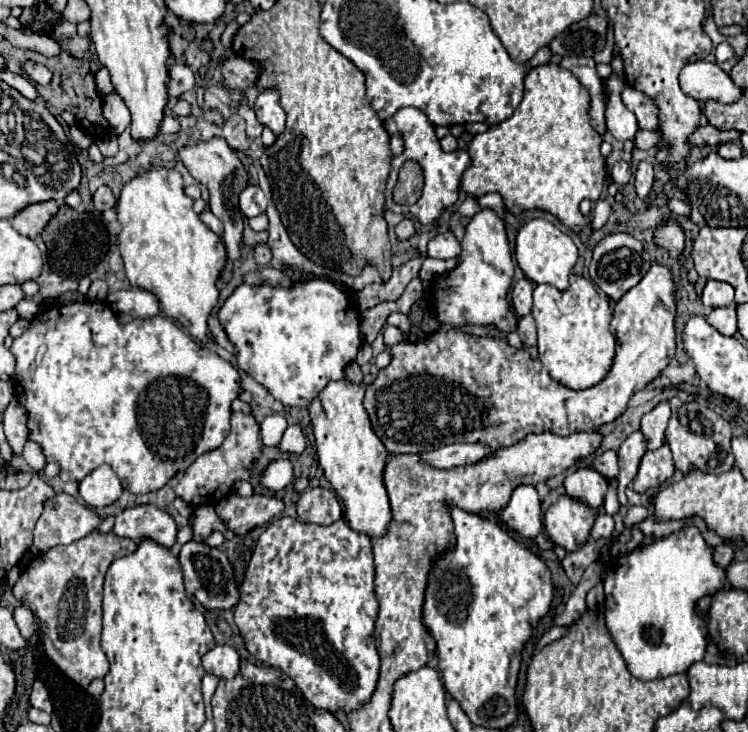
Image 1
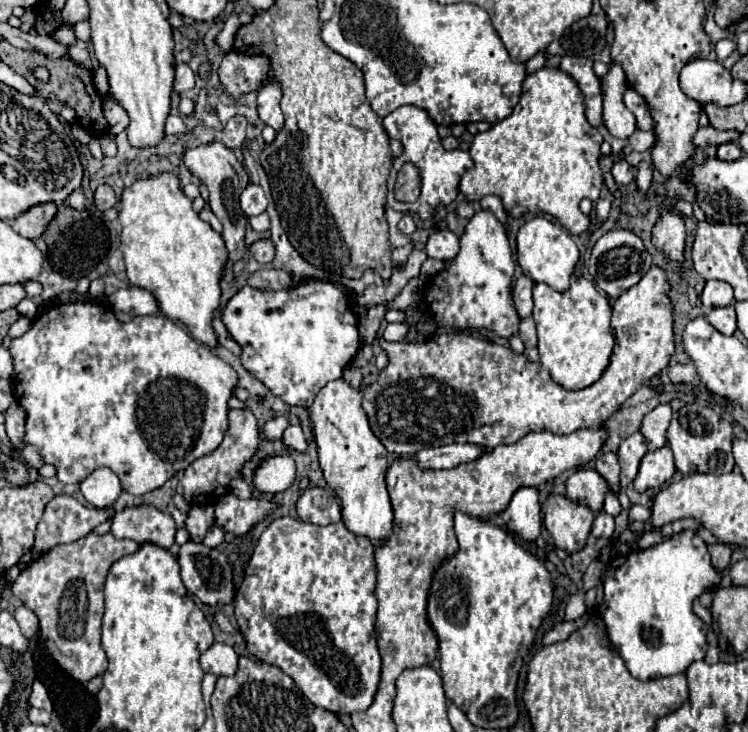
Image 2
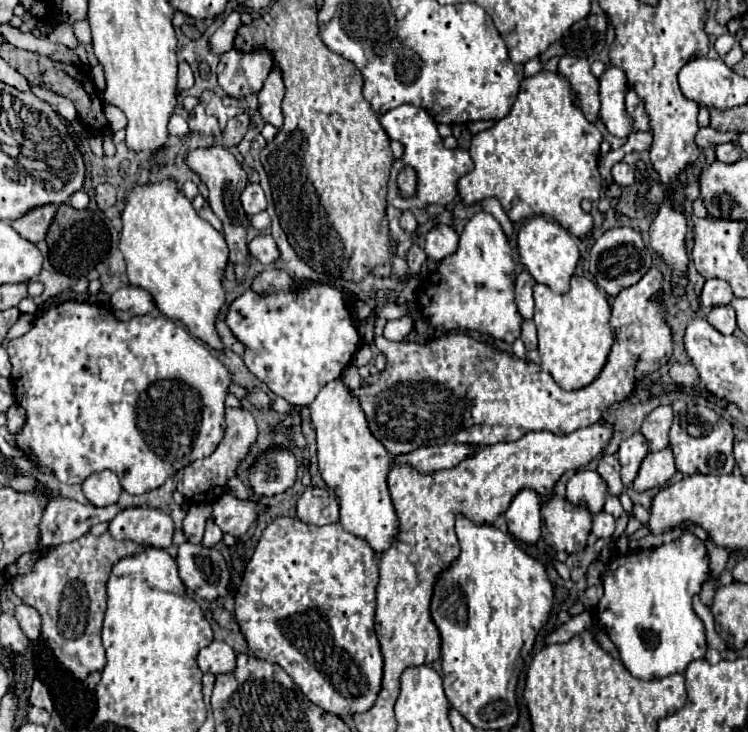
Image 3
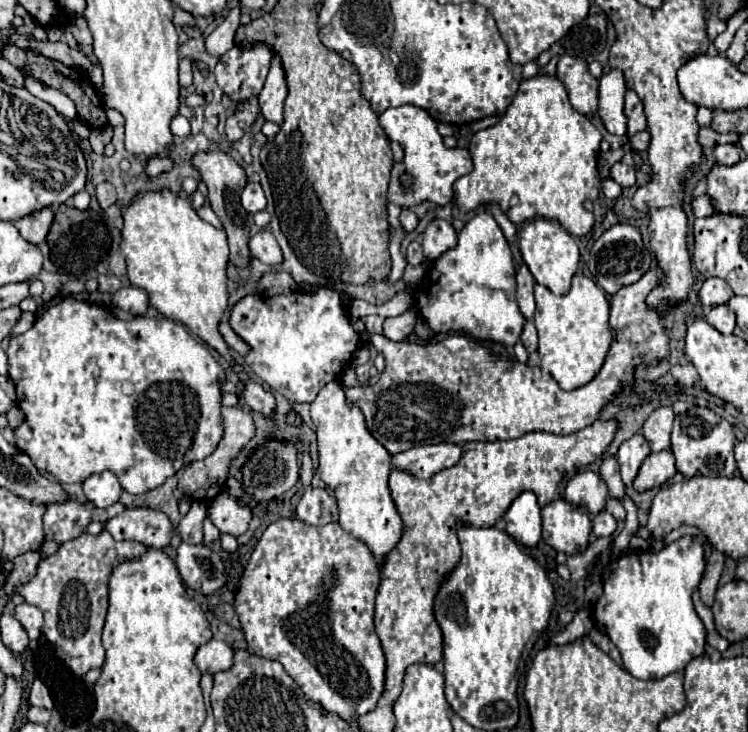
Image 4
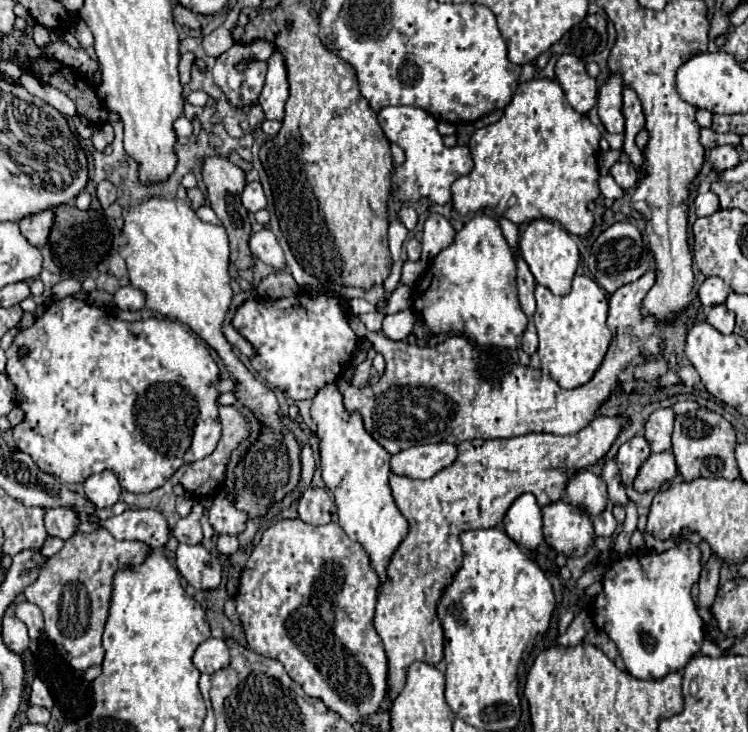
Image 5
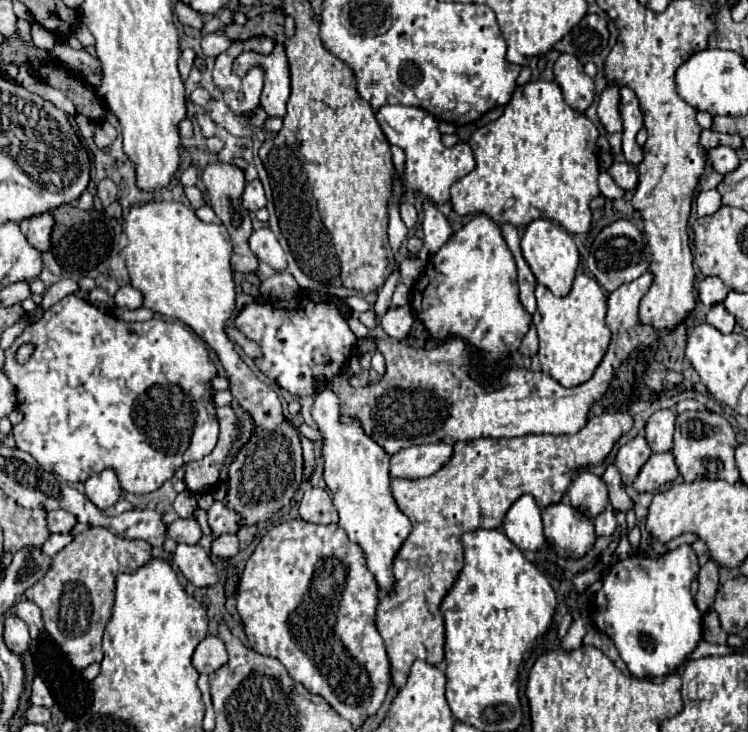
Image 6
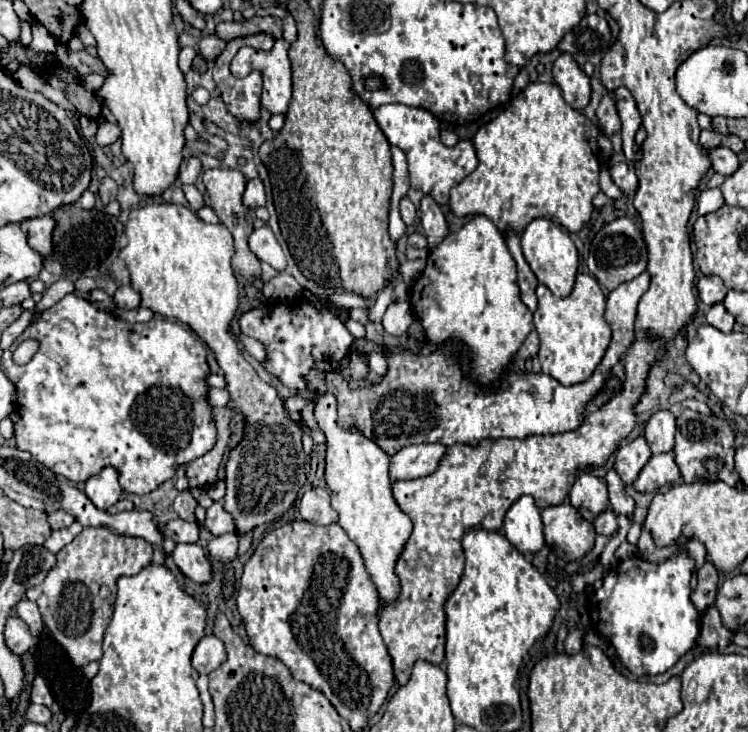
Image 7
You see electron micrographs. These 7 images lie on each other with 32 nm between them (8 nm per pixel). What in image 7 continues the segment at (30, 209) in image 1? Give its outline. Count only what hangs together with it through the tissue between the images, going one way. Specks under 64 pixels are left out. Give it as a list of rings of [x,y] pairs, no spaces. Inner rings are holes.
[[[50,214],[38,216],[38,218],[30,218],[24,220],[20,224],[22,232],[28,236],[28,244],[40,252],[42,256],[48,256],[52,252],[52,230],[54,230],[54,220]]]

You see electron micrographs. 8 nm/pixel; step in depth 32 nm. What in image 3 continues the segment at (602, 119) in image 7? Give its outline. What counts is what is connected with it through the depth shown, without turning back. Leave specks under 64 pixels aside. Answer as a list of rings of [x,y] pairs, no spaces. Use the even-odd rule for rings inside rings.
[[[610,66],[600,78],[600,118],[608,132],[616,138],[626,138],[632,132],[632,116],[624,108],[624,92],[628,90],[624,70]]]

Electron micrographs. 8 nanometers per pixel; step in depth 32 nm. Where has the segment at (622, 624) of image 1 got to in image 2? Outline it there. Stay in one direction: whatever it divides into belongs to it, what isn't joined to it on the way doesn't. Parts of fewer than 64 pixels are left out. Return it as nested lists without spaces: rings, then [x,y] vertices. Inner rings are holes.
[[[682,530],[668,540],[654,544],[644,550],[634,550],[628,556],[618,556],[604,574],[604,612],[602,620],[606,624],[610,642],[620,652],[630,674],[638,680],[654,680],[660,676],[672,676],[686,672],[686,668],[702,660],[706,654],[706,624],[694,614],[694,600],[706,590],[718,588],[722,582],[722,572],[712,566],[706,542],[696,534],[696,530]]]

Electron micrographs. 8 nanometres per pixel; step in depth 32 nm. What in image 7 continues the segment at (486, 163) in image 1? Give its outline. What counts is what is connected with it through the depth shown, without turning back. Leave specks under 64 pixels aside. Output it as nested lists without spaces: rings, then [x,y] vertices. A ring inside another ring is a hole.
[[[532,82],[516,96],[512,96],[510,104],[502,110],[498,118],[490,124],[482,126],[474,138],[472,146],[476,148],[478,168],[468,174],[460,184],[450,190],[450,208],[456,216],[474,216],[484,214],[488,216],[500,232],[506,230],[506,218],[502,218],[504,208],[512,202],[512,210],[520,212],[522,224],[530,222],[532,218],[548,218],[568,232],[580,232],[586,228],[592,216],[592,198],[600,192],[598,186],[598,128],[578,110],[570,108],[564,98],[562,90],[556,84],[546,82]]]

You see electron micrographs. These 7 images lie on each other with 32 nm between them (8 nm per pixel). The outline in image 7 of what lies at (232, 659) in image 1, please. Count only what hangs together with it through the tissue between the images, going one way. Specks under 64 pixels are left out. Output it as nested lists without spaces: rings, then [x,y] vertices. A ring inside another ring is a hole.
[[[214,634],[204,636],[192,654],[192,666],[198,670],[198,674],[214,672],[224,660],[226,660],[224,642]]]

